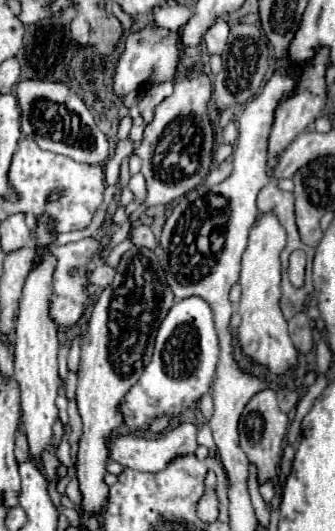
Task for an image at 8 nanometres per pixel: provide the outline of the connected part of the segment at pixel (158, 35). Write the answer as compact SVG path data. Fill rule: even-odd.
M155 24L139 32L131 32L125 40L125 52L121 54L121 60L117 62L115 68L113 92L117 96L127 96L133 90L145 88L151 82L151 78L155 82L173 80L177 74L177 64L179 64L179 36L175 32L157 28Z

